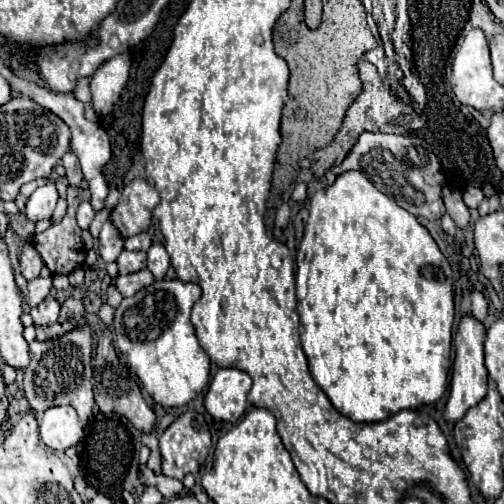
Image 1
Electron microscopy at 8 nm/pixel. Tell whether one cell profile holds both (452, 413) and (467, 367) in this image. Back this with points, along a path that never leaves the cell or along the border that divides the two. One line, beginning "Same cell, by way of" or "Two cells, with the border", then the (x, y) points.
Same cell, by way of (457, 388)

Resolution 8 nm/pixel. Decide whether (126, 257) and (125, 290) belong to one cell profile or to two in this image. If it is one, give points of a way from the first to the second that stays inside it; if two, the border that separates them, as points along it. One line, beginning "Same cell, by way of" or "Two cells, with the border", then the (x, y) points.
Two cells, with the border (119, 275), (133, 274), (134, 272), (139, 272), (140, 270), (147, 268)

